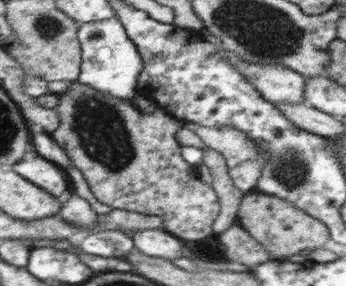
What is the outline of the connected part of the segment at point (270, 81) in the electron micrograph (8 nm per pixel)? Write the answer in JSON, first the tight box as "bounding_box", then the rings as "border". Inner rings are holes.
{"bounding_box":[201,27,305,103],"border":[[[202,27],[201,37],[216,43],[221,57],[236,66],[243,76],[252,83],[261,95],[272,103],[304,102],[305,78],[281,65],[257,65],[249,61],[241,61],[235,53],[221,47],[221,41]]]}

